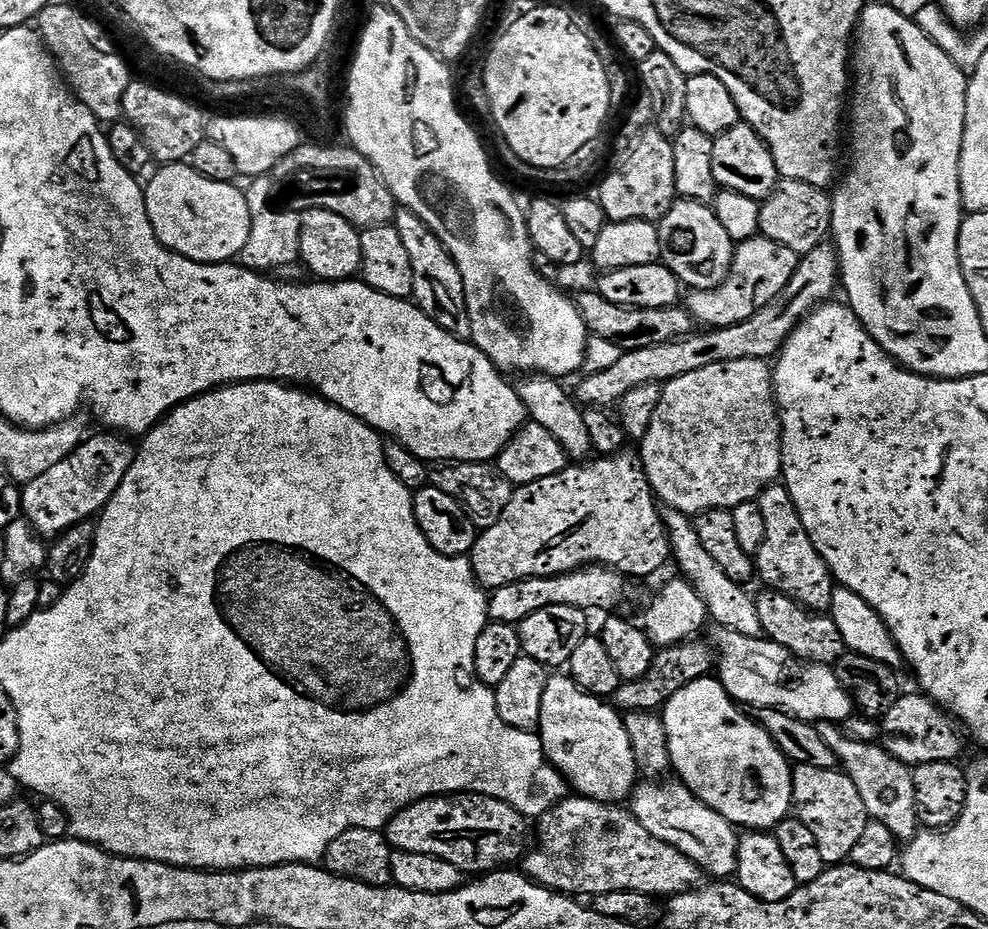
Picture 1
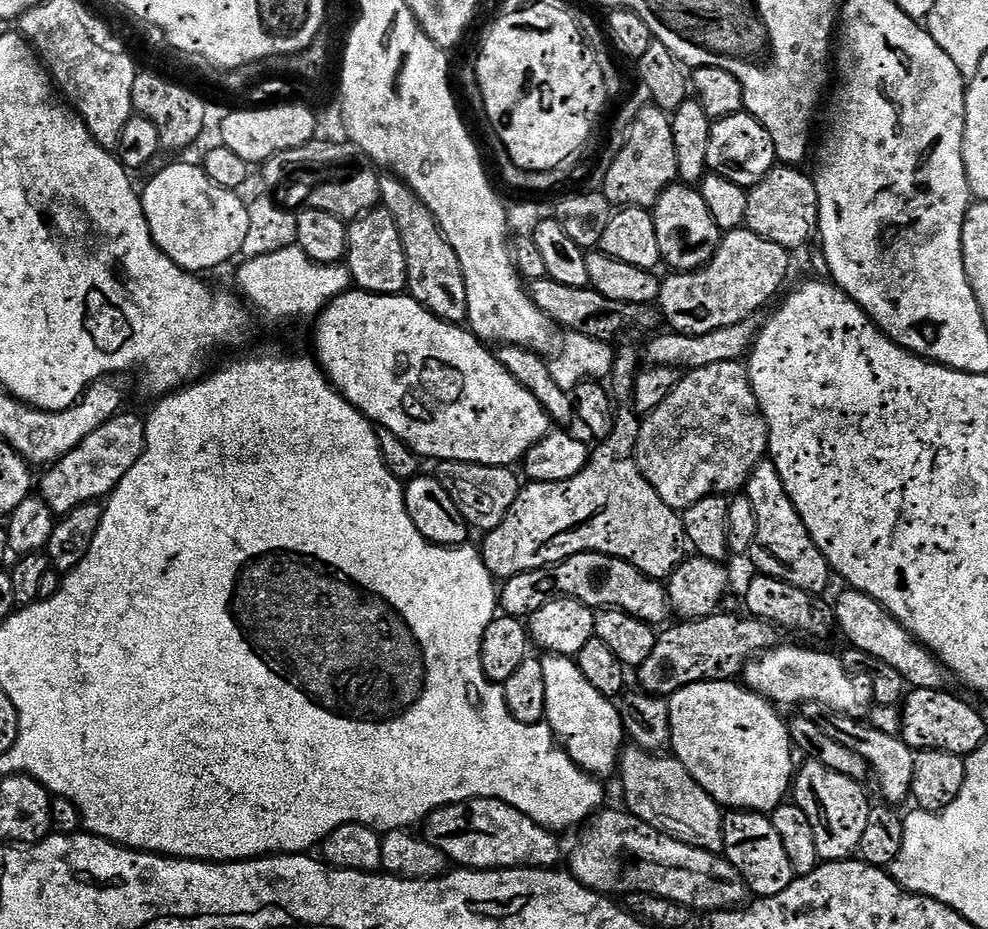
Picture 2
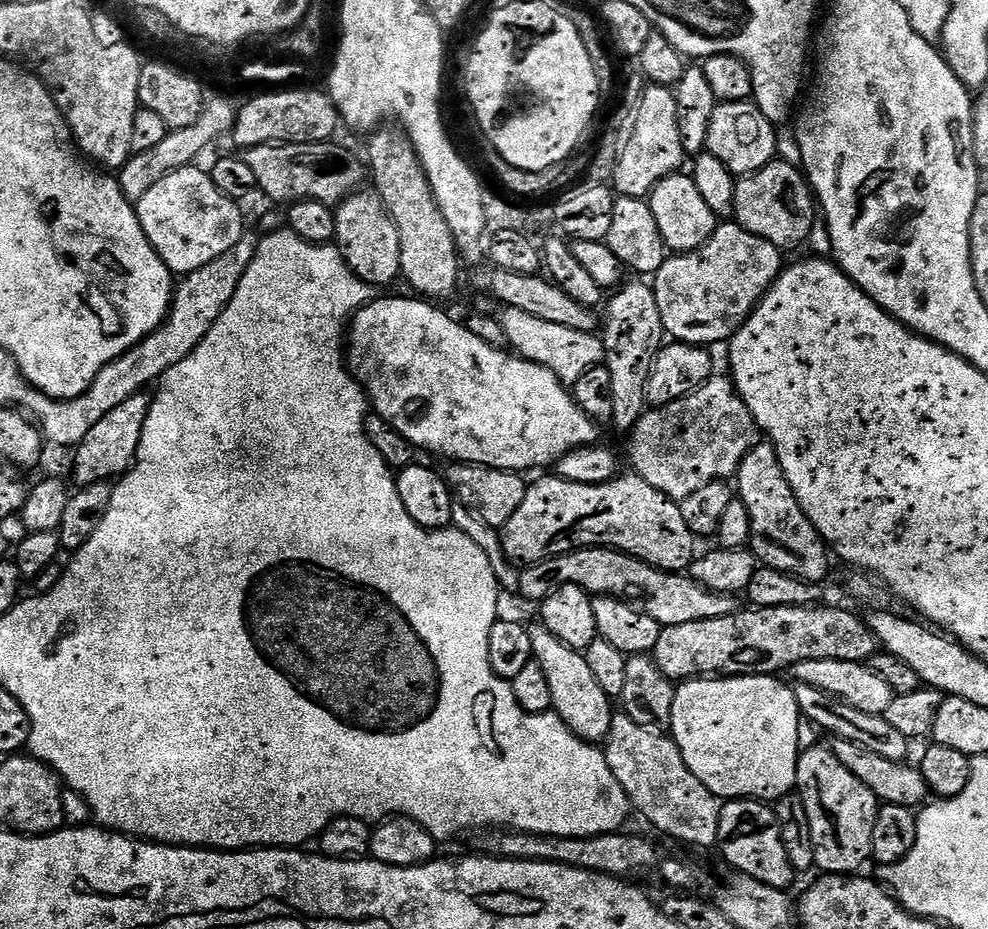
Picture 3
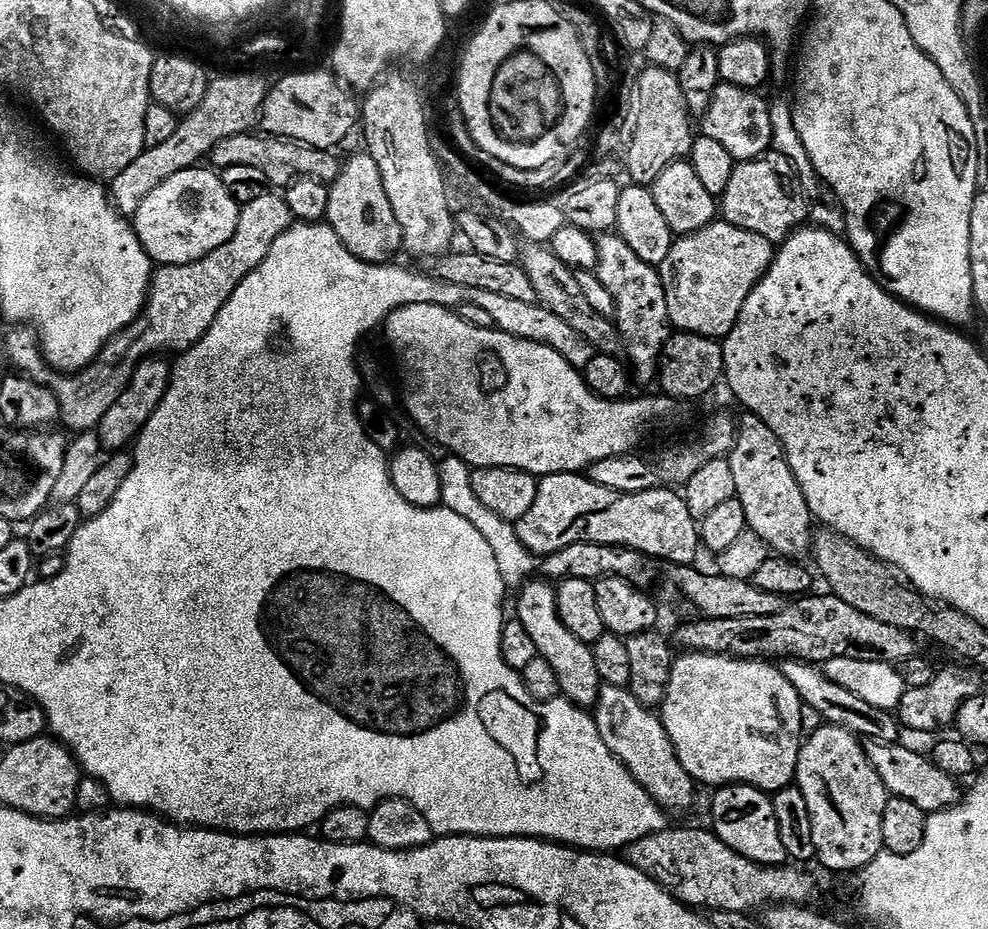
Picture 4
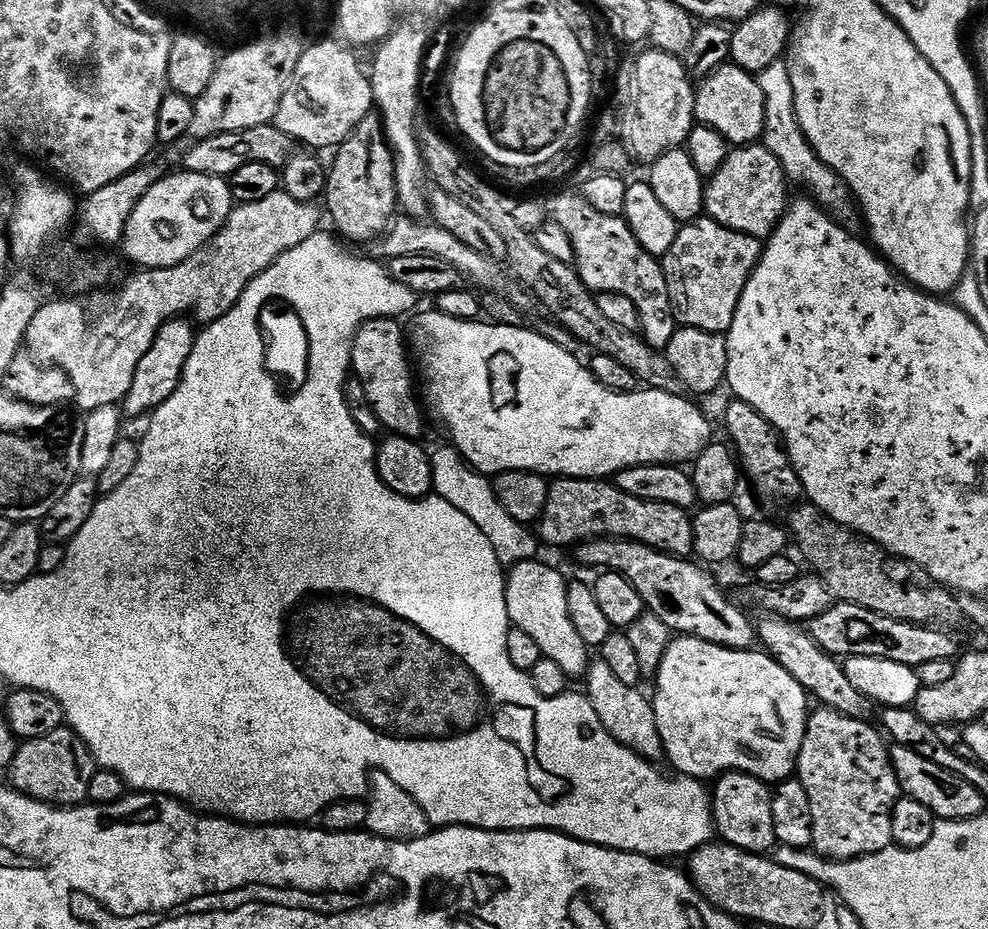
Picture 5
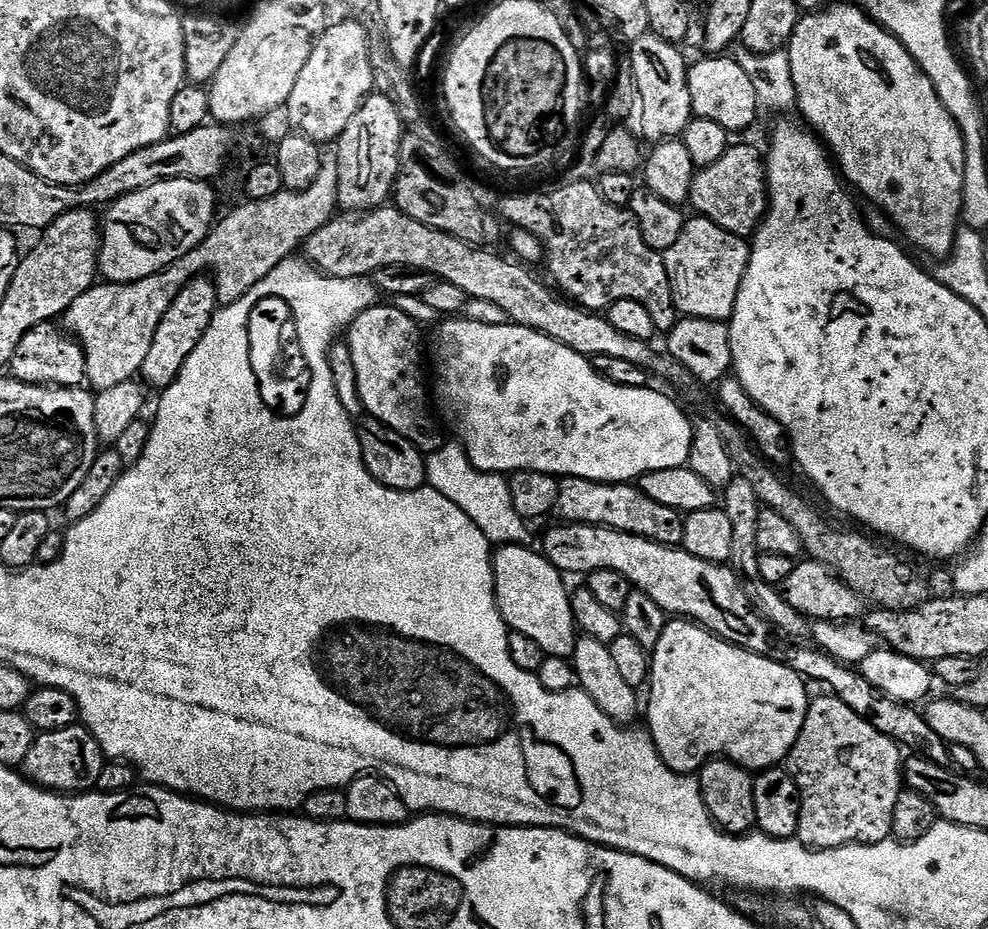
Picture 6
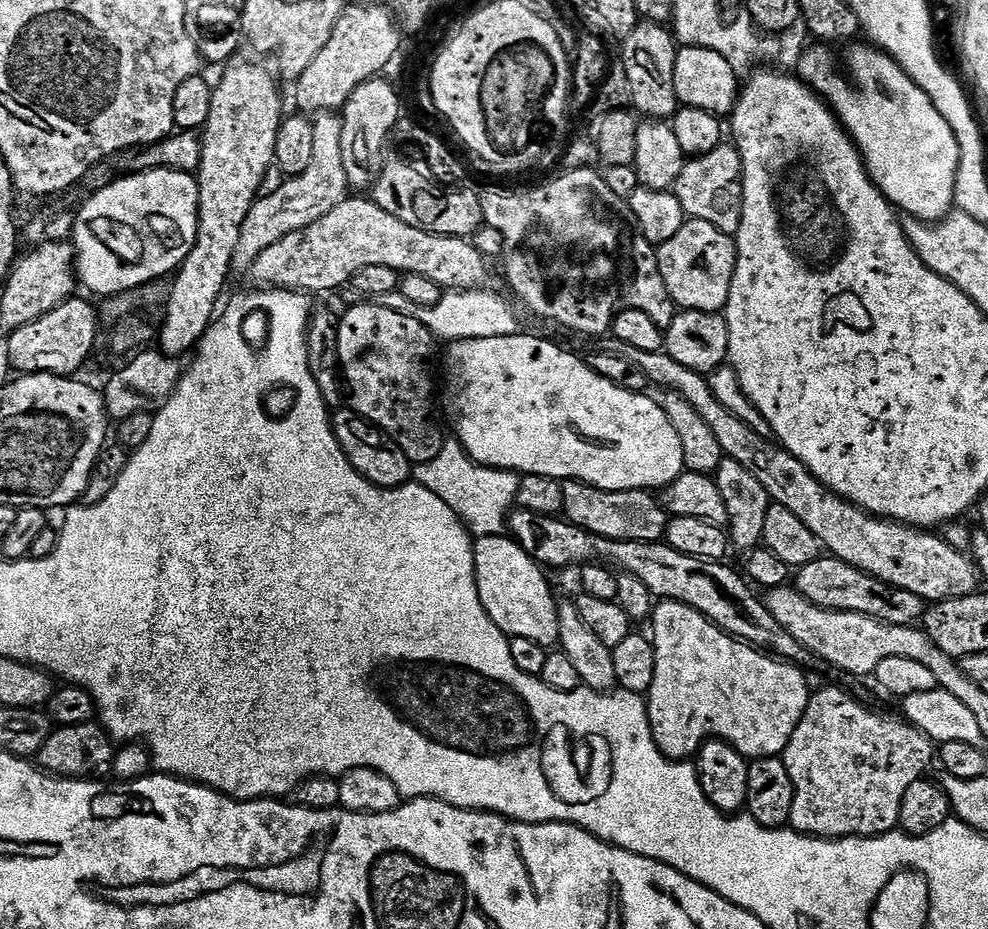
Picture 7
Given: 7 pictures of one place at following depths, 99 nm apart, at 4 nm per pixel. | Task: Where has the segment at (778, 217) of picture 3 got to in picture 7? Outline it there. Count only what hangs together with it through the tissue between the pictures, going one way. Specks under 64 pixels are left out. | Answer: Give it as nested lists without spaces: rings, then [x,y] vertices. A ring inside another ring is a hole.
[[[725,142],[710,150],[710,154],[691,157],[682,174],[678,174],[674,191],[682,202],[685,217],[710,222],[710,226],[718,226],[718,230],[734,234],[742,222],[744,197],[744,170],[735,143]]]

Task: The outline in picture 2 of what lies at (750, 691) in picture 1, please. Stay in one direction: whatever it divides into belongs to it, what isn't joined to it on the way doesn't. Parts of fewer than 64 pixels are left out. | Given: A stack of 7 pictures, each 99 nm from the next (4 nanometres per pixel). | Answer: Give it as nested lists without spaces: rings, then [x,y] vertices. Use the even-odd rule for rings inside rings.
[[[783,644],[753,656],[744,667],[743,683],[753,692],[777,706],[803,706],[818,702],[855,720],[864,720],[871,714],[874,707],[871,684],[848,672],[839,655],[831,656],[828,652],[815,652],[812,648],[795,648],[792,644]]]

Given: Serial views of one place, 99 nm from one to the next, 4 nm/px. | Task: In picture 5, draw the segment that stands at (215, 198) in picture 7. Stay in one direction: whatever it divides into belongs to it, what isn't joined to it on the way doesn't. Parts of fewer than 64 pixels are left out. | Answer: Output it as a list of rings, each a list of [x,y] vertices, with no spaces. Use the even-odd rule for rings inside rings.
[[[188,318],[167,320],[161,326],[150,350],[146,350],[142,362],[138,362],[134,382],[122,401],[122,412],[125,417],[144,415],[147,417],[155,408],[162,406],[162,402],[166,402],[166,398],[170,398],[174,390],[178,390],[178,382],[186,370],[186,362],[194,350],[197,335],[193,321]]]

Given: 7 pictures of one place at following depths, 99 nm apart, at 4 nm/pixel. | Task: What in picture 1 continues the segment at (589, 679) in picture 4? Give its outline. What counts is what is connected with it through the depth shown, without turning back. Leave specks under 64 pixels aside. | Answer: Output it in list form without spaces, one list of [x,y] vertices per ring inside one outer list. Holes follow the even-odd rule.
[[[567,674],[549,675],[546,694],[542,694],[542,718],[538,735],[548,760],[555,765],[573,793],[582,795],[587,800],[615,805],[631,797],[638,783],[634,746],[630,746],[630,734],[626,734],[623,715],[607,699],[581,692],[580,687]]]

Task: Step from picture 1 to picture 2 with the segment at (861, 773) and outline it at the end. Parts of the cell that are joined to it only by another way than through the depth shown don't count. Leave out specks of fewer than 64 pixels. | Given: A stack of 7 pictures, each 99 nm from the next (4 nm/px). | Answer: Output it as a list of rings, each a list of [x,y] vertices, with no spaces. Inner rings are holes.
[[[810,702],[803,705],[802,714],[818,725],[834,742],[842,742],[842,746],[850,746],[868,764],[869,769],[880,779],[880,792],[885,796],[887,803],[892,806],[900,806],[904,799],[908,800],[912,795],[912,779],[914,778],[914,766],[917,753],[900,736],[882,734],[874,725],[864,720],[855,720],[849,716],[843,716],[838,710],[830,710],[830,706]]]

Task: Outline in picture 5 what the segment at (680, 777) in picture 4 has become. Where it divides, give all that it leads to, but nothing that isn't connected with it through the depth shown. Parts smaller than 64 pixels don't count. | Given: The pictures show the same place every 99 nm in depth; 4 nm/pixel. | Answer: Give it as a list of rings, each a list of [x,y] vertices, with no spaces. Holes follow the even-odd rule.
[[[599,658],[593,659],[591,663],[588,665],[588,671],[586,673],[586,681],[588,680],[588,689],[586,689],[586,695],[588,697],[588,701],[590,702],[590,706],[594,706],[594,714],[598,714],[598,722],[602,722],[602,726],[606,726],[606,730],[617,740],[618,743],[621,744],[623,748],[629,748],[631,752],[636,752],[638,755],[643,758],[643,760],[650,760],[653,762],[660,762],[665,759],[664,755],[664,747],[662,746],[662,738],[658,734],[658,722],[656,721],[656,715],[654,714],[654,710],[652,709],[652,701],[646,695],[643,696],[643,691],[640,688],[631,688],[630,686],[625,686],[621,680],[610,670],[610,666],[606,664],[604,660]]]

